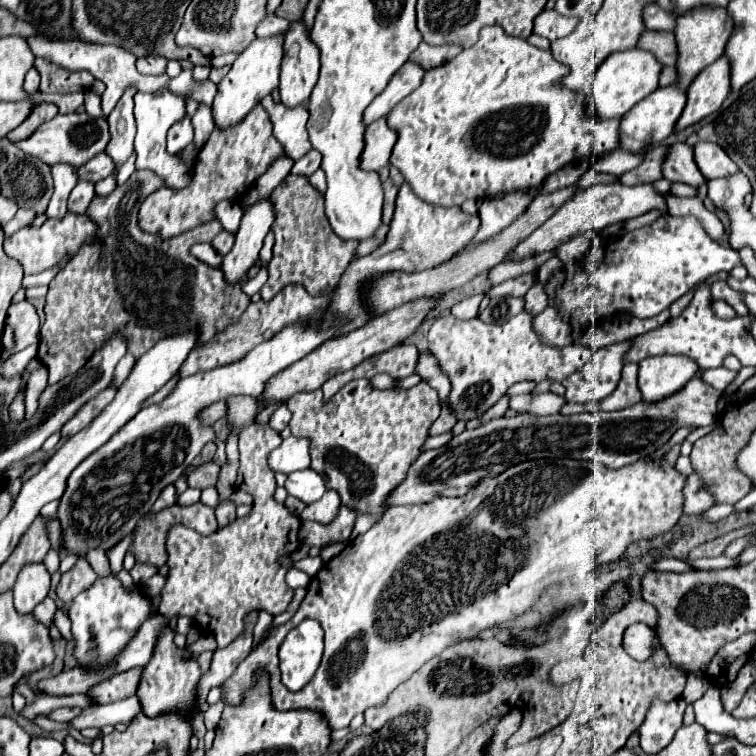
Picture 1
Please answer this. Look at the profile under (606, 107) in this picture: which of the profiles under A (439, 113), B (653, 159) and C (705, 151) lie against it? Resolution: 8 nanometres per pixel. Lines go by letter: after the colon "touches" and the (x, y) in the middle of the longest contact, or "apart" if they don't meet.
A: touches (598, 116)
B: apart
C: apart

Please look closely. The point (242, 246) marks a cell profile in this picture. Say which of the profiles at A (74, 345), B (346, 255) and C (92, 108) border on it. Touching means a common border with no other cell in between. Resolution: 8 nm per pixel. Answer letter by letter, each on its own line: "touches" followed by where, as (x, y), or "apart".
A: touches (232, 282)
B: touches (274, 212)
C: apart

